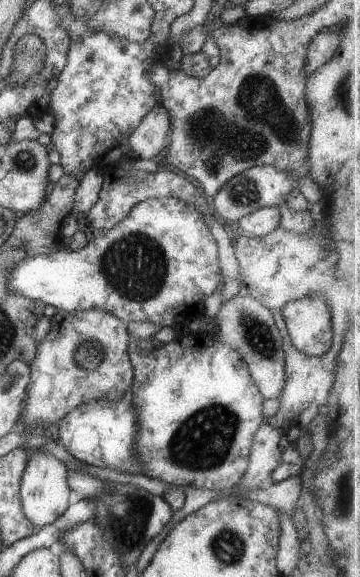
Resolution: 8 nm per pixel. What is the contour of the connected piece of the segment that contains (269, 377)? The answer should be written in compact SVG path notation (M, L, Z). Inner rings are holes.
M237 294L222 304L215 321L220 329L221 341L236 350L248 365L259 400L280 397L286 371L282 337L270 309L255 298Z

